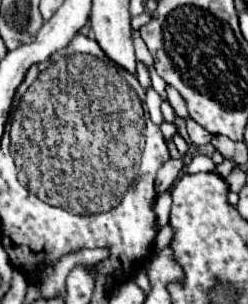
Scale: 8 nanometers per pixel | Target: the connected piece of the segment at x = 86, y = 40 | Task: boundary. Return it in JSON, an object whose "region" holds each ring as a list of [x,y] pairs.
{"region":[[[77,33],[77,35],[71,39],[71,43],[69,43],[69,47],[67,47],[65,51],[67,51],[65,55],[75,55],[75,53],[91,53],[91,55],[95,55],[95,57],[107,59],[107,57],[105,57],[105,53],[101,51],[99,43],[97,43],[93,37],[85,37],[83,33]]]}

